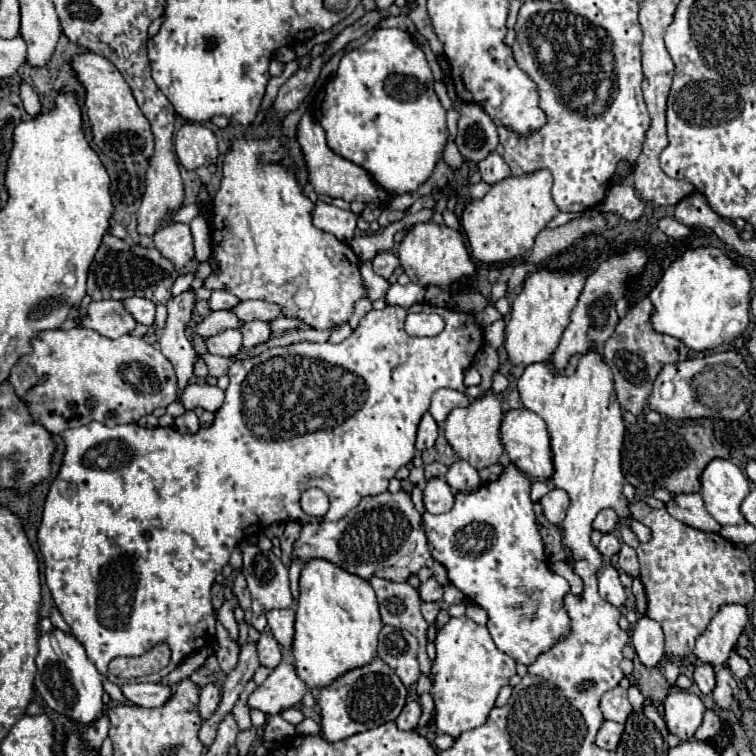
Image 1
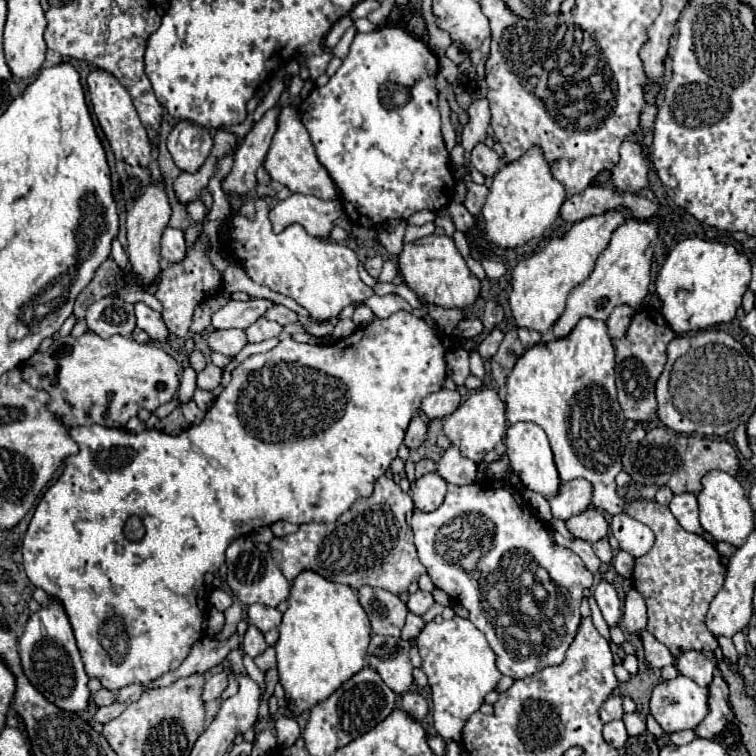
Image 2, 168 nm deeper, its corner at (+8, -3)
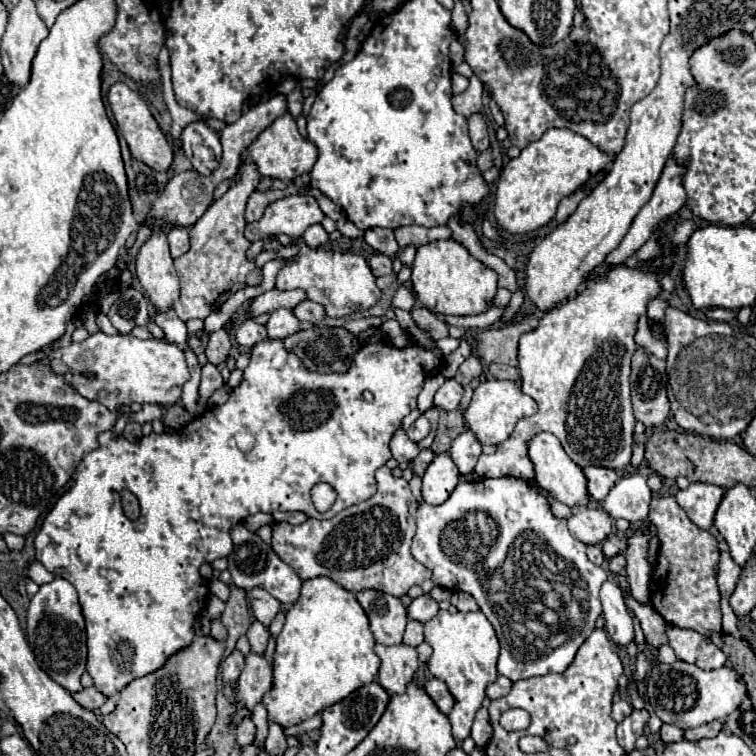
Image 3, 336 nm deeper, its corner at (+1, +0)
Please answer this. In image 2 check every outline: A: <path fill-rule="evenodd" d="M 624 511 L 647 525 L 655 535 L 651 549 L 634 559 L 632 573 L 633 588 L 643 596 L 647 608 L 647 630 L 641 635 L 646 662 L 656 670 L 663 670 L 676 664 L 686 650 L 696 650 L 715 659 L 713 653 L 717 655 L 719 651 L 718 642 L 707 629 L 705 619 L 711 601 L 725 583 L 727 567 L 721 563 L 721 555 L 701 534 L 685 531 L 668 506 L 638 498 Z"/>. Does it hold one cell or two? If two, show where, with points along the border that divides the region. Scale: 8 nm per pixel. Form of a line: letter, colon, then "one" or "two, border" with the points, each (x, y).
A: two, border (646, 631), (648, 630), (675, 660)

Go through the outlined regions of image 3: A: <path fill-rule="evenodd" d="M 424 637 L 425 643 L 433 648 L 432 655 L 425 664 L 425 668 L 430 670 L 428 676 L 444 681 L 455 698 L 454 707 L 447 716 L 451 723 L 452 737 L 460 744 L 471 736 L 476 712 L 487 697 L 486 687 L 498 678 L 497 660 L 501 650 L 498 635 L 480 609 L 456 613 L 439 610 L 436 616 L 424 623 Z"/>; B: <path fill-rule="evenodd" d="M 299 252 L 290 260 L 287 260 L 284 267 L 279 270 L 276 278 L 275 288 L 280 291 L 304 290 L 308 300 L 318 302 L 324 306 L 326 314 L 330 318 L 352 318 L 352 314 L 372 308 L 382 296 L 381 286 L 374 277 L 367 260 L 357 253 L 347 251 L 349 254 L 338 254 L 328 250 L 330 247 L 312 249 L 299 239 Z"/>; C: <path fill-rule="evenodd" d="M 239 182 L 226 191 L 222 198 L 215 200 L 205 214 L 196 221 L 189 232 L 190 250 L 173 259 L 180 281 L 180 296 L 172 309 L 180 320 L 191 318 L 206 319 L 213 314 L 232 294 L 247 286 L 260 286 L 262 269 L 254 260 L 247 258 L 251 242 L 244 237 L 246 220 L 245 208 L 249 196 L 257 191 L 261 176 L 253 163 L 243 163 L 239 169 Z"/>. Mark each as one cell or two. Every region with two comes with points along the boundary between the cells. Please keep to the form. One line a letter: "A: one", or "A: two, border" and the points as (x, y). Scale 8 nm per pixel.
A: one
B: one
C: one

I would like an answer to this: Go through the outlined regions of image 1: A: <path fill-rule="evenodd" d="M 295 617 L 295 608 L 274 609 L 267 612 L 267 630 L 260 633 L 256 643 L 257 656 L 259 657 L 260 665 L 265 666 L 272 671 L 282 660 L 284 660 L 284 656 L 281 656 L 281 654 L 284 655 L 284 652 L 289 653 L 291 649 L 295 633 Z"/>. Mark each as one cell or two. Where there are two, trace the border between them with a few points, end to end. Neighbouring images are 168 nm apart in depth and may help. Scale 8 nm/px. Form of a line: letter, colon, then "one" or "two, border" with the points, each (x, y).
A: two, border (267, 630), (281, 646), (283, 652)

